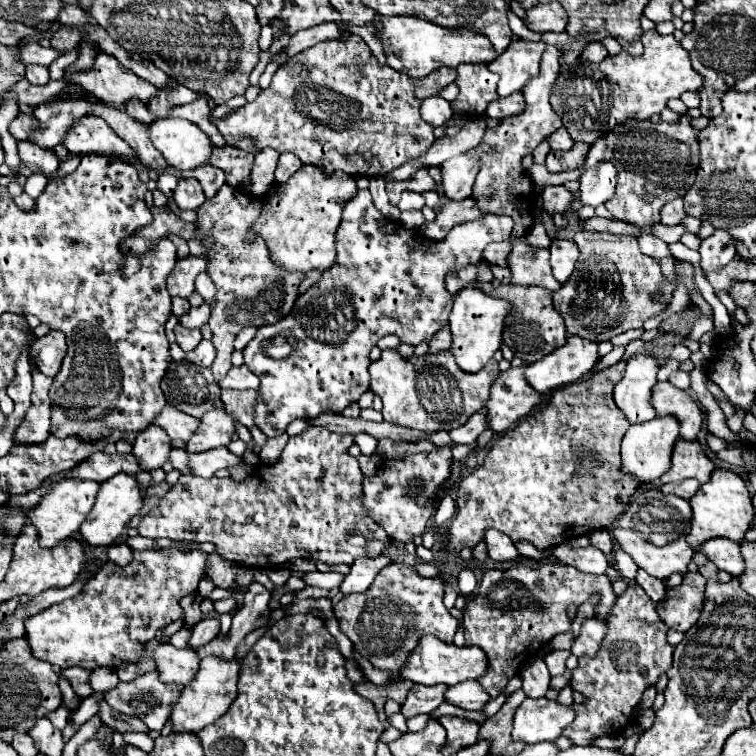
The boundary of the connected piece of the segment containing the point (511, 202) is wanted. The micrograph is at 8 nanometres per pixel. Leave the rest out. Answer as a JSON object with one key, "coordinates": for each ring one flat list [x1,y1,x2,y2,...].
{"coordinates":[[547,45,543,57,541,57,541,73,537,79,531,79,525,87,523,87,523,95,525,95,525,111,521,115,511,115,499,121,497,127,487,127,483,141,469,151,471,155,479,155,479,157,489,157,489,159,481,159,481,169,477,173,477,181,473,185,473,197,479,197,481,209,485,213,499,213,499,215,509,215,515,221,513,227,513,237,521,237,525,235,531,225,533,225,533,181,529,177,529,173,523,171,521,167,521,157,527,153,533,153,533,149,553,131,557,131,559,127,563,127,561,115,557,115,549,103,551,99,551,89,555,87,559,73,561,73,561,65,559,59,563,57,563,51,559,47]]}

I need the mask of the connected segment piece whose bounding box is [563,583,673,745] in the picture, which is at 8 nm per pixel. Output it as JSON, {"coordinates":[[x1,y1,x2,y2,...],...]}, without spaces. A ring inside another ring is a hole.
{"coordinates":[[631,583,609,615,609,631,603,639,601,651,595,659,579,657,577,669,573,669,571,687,587,697,585,705,573,703,577,713,575,721,565,727,565,735,575,745,591,745,597,735,619,735,629,723,635,705,647,687,653,687,659,677,671,667,673,647,667,643,667,627,661,623,651,597,637,583]]}

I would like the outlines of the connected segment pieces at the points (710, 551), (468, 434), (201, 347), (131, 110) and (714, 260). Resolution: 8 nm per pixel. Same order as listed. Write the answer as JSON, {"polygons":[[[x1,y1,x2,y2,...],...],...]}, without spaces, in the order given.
{"polygons":[[[717,537,717,539,709,539,699,547,721,571,731,573,733,577,741,575,741,571,745,571,745,561,741,559,741,545,733,543,731,539,725,537]],[[485,409,477,411,463,427,451,431,451,439,455,443,467,443,467,445,475,445,477,437,487,429,487,419,485,419]],[[201,341,193,351,187,353,187,361,199,365,199,367,211,367,211,363,215,361,215,347,211,341]],[[131,101,129,107,127,107,127,113,137,119,137,121,143,121,143,123,151,123,153,121,153,115,147,111,147,107,139,101]],[[717,229,711,237,701,241,699,253,701,253,701,267,705,271,719,271,735,257,733,237,729,235,729,231]]]}

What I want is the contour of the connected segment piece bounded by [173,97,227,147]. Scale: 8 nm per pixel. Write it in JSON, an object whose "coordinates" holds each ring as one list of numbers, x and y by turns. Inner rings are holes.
{"coordinates":[[201,97,201,99,197,99,197,101,189,103,189,105,175,107,175,109,173,109,173,115,175,115,175,117,189,119,189,121,195,123,199,129,203,129,203,131,209,135,209,139,211,139,213,143,217,143,217,147,225,147,225,145,227,145,225,137,223,137,223,135,219,133,219,129,207,119,209,111,211,111,211,109,209,109,209,105,207,105,207,99]]}

